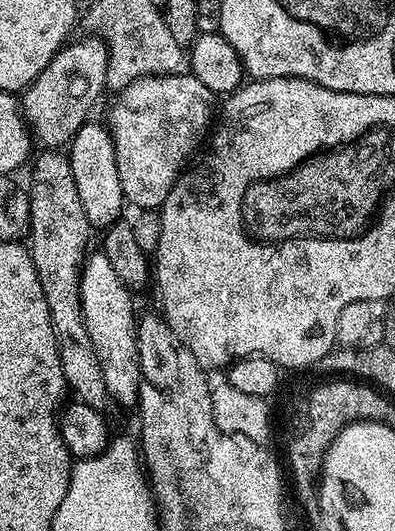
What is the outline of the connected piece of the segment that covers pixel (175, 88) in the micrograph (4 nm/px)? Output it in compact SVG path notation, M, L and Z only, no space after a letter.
M177 73L175 75L147 75L131 83L129 87L123 88L117 95L120 96L117 97L116 108L112 111L110 138L116 149L118 181L122 181L124 198L131 206L133 203L136 209L163 208L170 189L180 178L189 160L197 154L196 146L200 142L200 146L205 142L213 126L213 93L210 89L206 89L206 85L202 85L202 81L198 81L190 73Z

